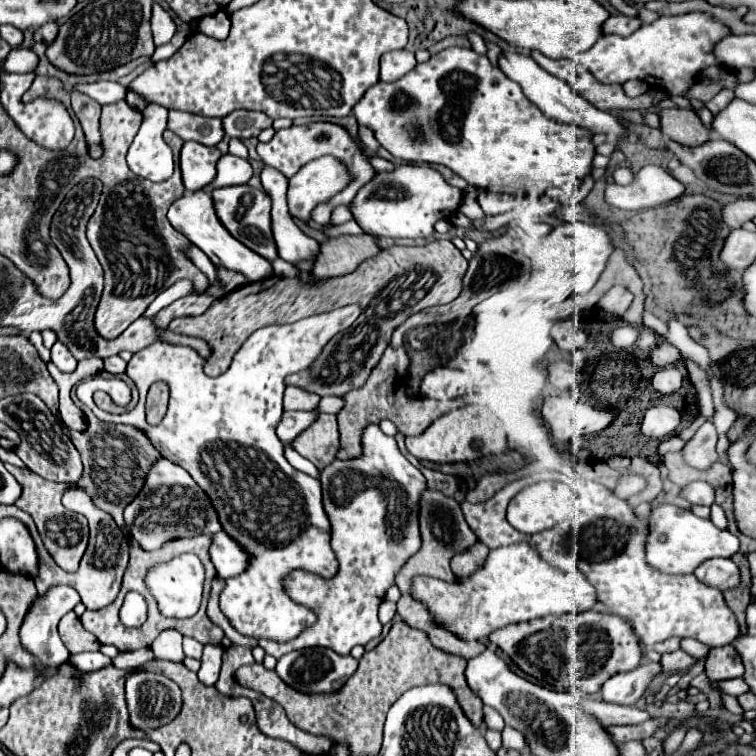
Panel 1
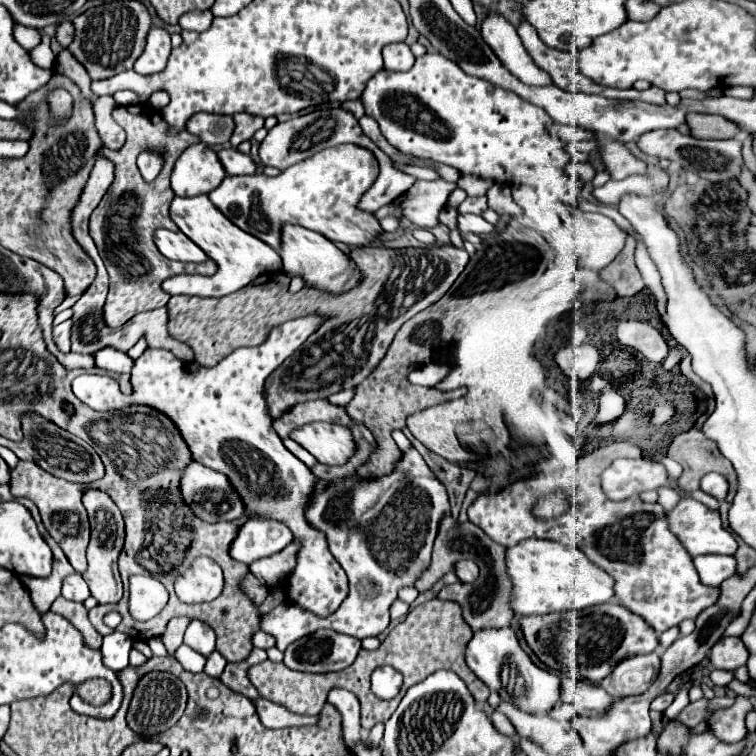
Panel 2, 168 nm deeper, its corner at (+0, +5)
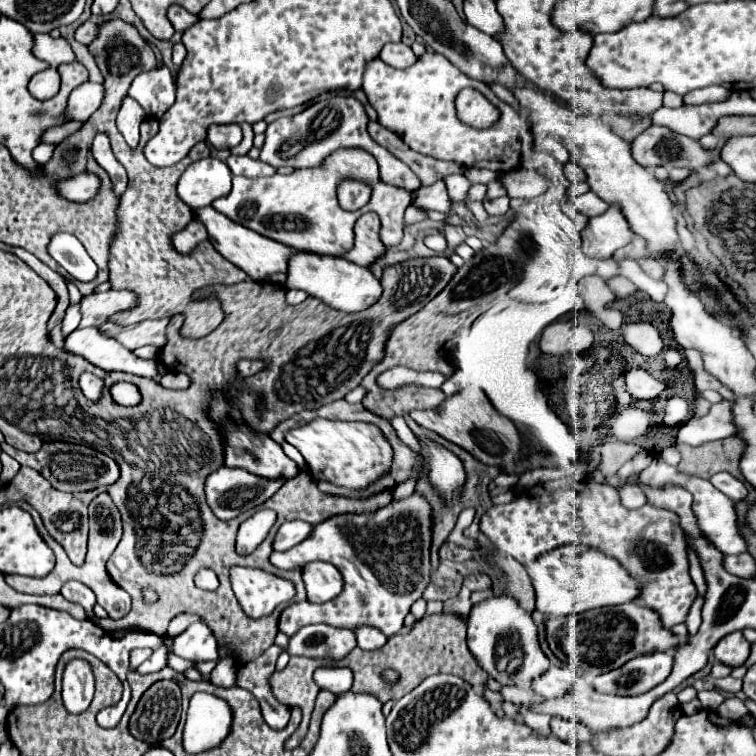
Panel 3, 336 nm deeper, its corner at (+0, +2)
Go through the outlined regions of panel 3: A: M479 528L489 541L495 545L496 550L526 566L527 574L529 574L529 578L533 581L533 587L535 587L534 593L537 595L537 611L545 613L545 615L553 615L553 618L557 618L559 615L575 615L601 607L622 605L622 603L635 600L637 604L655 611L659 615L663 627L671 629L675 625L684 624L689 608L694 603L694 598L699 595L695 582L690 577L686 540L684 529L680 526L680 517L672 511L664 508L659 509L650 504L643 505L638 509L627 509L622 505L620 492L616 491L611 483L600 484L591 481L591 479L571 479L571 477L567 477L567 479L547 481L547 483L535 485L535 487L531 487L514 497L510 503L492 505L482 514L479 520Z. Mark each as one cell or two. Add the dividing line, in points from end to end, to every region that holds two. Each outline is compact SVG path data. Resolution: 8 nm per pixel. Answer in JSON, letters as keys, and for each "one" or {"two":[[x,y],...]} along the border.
{"A":{"two":[[525,565],[542,552],[561,544],[591,546],[613,557],[640,585],[635,599]]}}

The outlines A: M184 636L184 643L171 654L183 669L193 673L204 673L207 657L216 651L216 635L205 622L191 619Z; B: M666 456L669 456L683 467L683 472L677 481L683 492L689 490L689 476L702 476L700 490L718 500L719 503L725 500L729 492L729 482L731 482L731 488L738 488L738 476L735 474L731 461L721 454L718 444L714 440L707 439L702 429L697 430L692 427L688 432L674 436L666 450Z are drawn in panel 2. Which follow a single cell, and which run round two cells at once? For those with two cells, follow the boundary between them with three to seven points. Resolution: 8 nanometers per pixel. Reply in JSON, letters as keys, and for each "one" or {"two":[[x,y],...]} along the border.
{"A":{"two":[[183,643],[186,643],[206,657]]},"B":{"two":[[702,476],[707,472],[715,471],[721,473],[729,481]]}}

